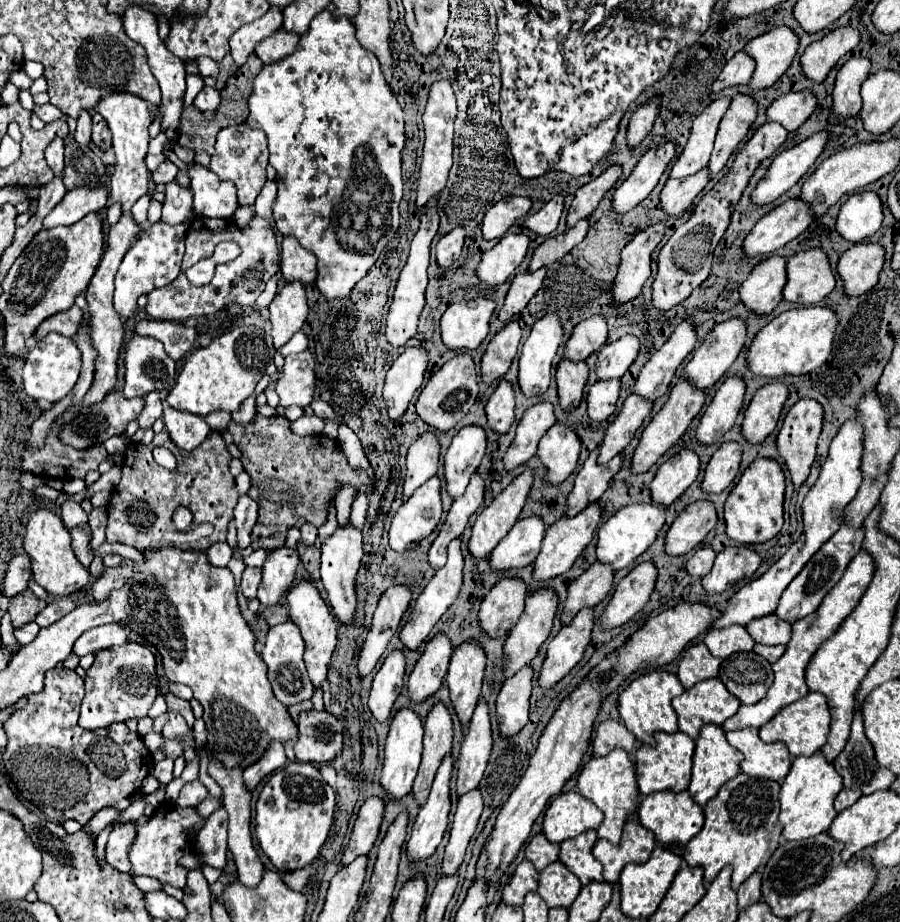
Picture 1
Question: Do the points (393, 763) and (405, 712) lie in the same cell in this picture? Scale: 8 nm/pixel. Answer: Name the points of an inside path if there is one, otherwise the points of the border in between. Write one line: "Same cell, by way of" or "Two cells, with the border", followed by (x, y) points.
Same cell, by way of (395, 761)

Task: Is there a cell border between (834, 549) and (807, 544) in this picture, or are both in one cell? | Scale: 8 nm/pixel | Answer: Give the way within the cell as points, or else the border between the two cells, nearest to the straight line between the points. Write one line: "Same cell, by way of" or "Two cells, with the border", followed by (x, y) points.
Two cells, with the border (775, 613), (784, 591), (795, 580), (796, 575), (808, 564), (808, 561), (811, 561), (811, 558), (815, 556), (818, 549), (838, 532), (842, 523)

